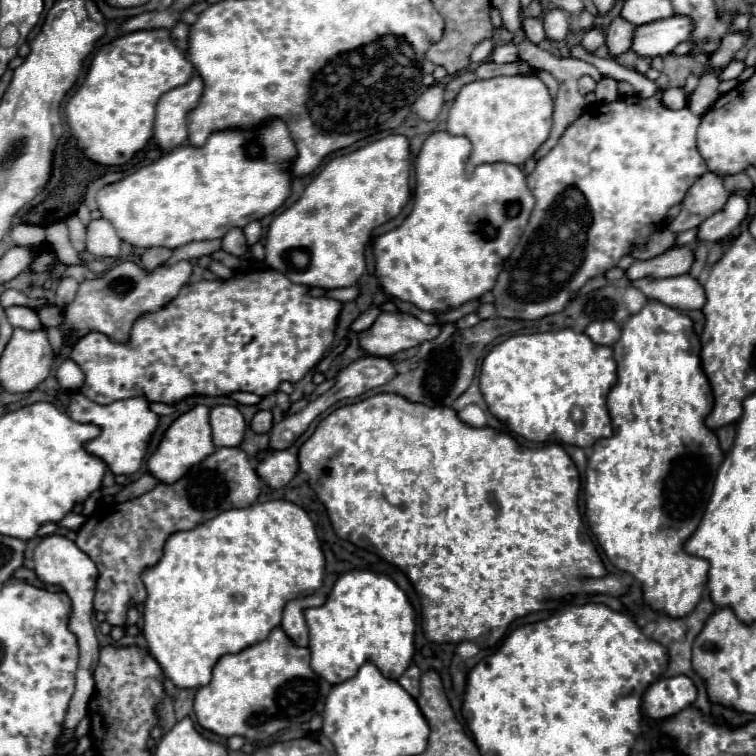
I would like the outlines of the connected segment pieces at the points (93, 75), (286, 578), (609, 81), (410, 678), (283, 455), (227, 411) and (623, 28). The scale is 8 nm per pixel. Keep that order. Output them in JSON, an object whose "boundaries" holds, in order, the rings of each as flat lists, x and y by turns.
{"boundaries":[[[168,29,134,31,102,45,92,57,84,83,64,107,78,147,94,163,124,165,152,139,158,99,170,89,186,85,192,73,194,65,172,43]],[[274,499,274,501,266,501,266,503,254,503,246,509,230,509,230,511,220,513,212,521,196,525,190,531,172,533,172,537,168,537,168,541,164,545,164,555,162,555,160,563,154,565,152,569,146,569,144,577,142,577,142,581,148,589,148,597,146,597,146,603,144,603,144,627,142,627,144,639,148,643,148,651,160,663,162,671,166,673,168,679,172,679,172,683,176,687,180,687,180,689,184,689,184,687,204,687,204,685,210,683,212,667,222,655,238,653,238,651,242,651,250,645,256,645,256,643,264,641,268,637,268,633,280,625,284,605,292,597,306,597,306,595,312,595,314,591,318,591,322,587,322,575,324,575,324,553,322,553,314,523,310,521,308,513,302,507,298,507,290,501]],[[602,77,596,85,596,99,598,101,604,101,604,103,610,103,610,101,616,101,620,97,618,93,618,81,612,79,612,77]],[[410,665,406,669,406,673,398,679,398,683,412,695,412,697,418,697,420,695,420,669,416,665]],[[264,449,256,455,256,473,272,489,284,487,298,471,298,459,290,451]],[[216,405,210,411,210,425,216,447,238,447,242,443,246,421,238,411,238,407]],[[614,19,608,27,608,37,606,37,606,47,612,57,620,57,630,49,630,39,632,39,632,29,634,25,628,25,624,19]]]}

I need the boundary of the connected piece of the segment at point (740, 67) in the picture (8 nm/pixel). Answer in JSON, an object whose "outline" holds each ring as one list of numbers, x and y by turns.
{"outline":[[732,61,720,75,718,75,718,79,720,81,728,81,728,79,736,79,740,73,744,71,744,63,742,61]]}

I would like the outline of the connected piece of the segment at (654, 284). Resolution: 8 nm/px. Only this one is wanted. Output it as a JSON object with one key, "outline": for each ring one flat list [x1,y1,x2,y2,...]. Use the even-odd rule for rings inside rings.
{"outline":[[678,275,668,279,646,277,646,279,632,281,630,285,640,289,646,297,676,309,688,311,688,309,702,309,704,305,704,289,690,275]]}

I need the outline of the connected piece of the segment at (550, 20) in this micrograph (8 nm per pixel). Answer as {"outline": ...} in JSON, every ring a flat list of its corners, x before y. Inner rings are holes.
{"outline":[[550,9,544,15,544,31,552,41,564,41,570,33,570,15,562,9]]}

